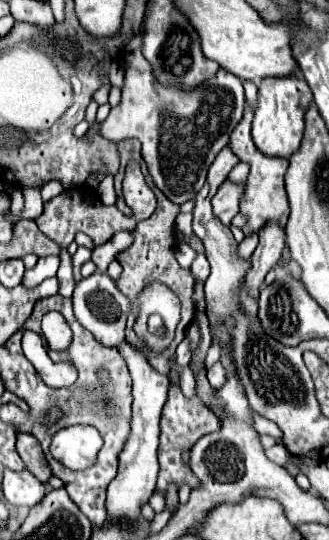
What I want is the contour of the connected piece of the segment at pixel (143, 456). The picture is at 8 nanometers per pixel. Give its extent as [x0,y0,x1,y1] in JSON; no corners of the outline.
[106,342,170,520]

